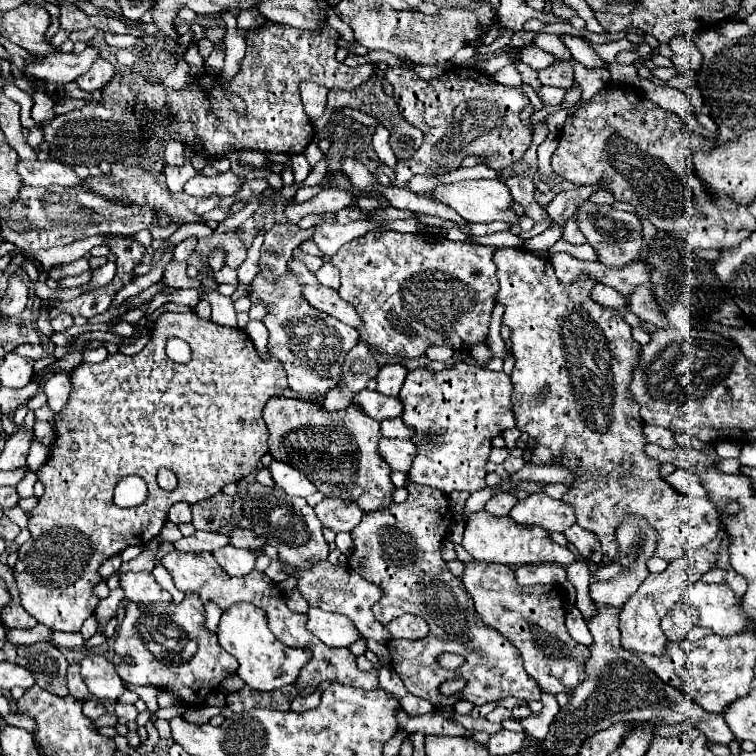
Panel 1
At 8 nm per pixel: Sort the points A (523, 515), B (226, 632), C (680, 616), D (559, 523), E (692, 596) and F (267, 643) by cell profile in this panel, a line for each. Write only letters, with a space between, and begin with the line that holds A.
A D
B F
C
E

